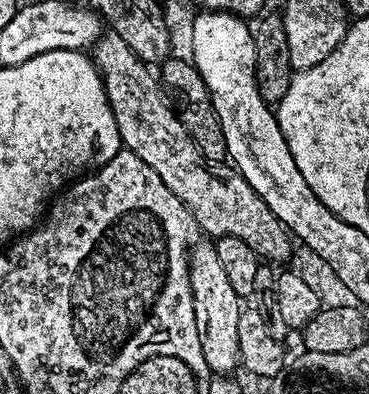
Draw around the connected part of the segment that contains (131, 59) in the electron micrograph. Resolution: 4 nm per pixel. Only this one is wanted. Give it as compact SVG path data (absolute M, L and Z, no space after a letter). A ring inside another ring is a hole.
M109 30L103 31L99 40L93 44L92 59L102 75L102 85L116 118L116 130L120 130L123 149L136 154L140 162L156 170L160 182L164 182L164 186L168 186L168 190L172 190L172 194L184 202L195 225L201 231L203 228L207 232L203 233L210 238L240 238L263 261L289 261L292 256L291 233L278 221L276 214L268 210L264 198L260 198L260 194L248 186L237 168L214 167L202 157L202 149L182 123L181 115L164 91L159 77L150 73L153 72L151 65L145 64L130 49L128 42L120 38L120 34Z

